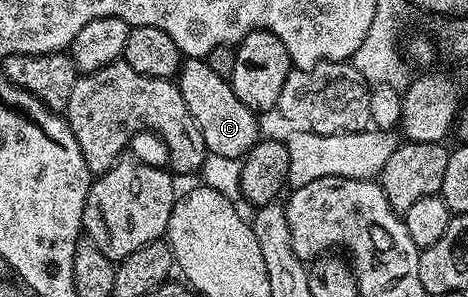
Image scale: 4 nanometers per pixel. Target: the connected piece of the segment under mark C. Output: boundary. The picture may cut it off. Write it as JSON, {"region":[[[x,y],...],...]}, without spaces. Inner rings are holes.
{"region":[[[188,58],[180,66],[177,82],[181,97],[185,97],[185,105],[189,105],[189,113],[193,113],[193,121],[197,121],[197,125],[201,129],[201,137],[205,137],[205,145],[210,154],[242,160],[243,156],[247,154],[247,150],[254,143],[259,142],[261,132],[259,132],[259,123],[255,120],[258,119],[256,112],[250,111],[237,97],[237,93],[233,93],[230,82],[217,77],[217,73],[213,73],[213,69],[209,69],[209,65],[203,59]]]}

